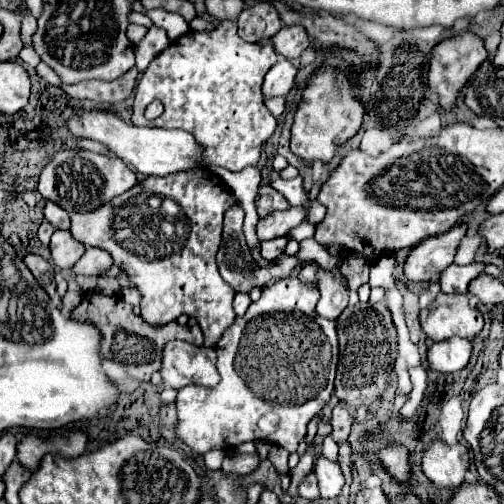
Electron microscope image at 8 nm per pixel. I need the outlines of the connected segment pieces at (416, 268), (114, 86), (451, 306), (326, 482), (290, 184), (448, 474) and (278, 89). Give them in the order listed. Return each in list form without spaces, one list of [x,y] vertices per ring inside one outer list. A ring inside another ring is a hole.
[[[460,224],[444,234],[436,234],[418,242],[418,246],[414,246],[406,258],[404,264],[406,278],[410,282],[430,282],[436,272],[452,264],[458,242],[462,240],[464,234],[466,224]]]
[[[132,68],[130,72],[126,72],[124,76],[112,80],[112,82],[90,80],[90,82],[80,82],[76,86],[60,84],[60,88],[72,98],[80,98],[80,100],[88,98],[88,100],[96,100],[96,102],[116,104],[116,102],[122,102],[132,96],[136,82],[138,82],[138,70]]]
[[[440,294],[420,312],[420,324],[432,342],[452,336],[472,340],[484,328],[484,318],[476,308],[468,306],[466,294]]]
[[[320,456],[316,460],[314,474],[318,476],[318,488],[322,498],[336,498],[342,492],[344,474],[336,462],[330,462],[324,456]]]
[[[296,176],[292,180],[284,180],[284,178],[274,178],[270,182],[270,186],[274,190],[278,190],[288,202],[290,206],[306,206],[310,200],[308,200],[308,194],[304,192],[304,186],[302,186],[302,178]]]
[[[436,440],[422,458],[422,470],[438,490],[456,490],[460,484],[464,484],[468,468],[470,454],[462,444],[450,446]]]
[[[284,58],[278,60],[276,66],[270,68],[270,72],[264,78],[262,94],[264,98],[274,98],[274,96],[286,96],[294,88],[294,78],[296,78],[296,68],[286,62]]]

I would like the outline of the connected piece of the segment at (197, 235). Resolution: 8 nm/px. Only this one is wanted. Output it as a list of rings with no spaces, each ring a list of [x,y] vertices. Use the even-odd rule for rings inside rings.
[[[188,170],[162,178],[146,178],[138,182],[132,190],[104,204],[102,208],[88,214],[72,214],[72,236],[84,244],[86,248],[102,248],[110,252],[116,266],[120,266],[130,282],[142,294],[142,318],[148,324],[168,324],[176,320],[180,314],[194,316],[198,326],[204,332],[204,344],[214,348],[218,338],[222,338],[224,330],[234,322],[236,314],[232,308],[234,288],[226,284],[218,272],[216,252],[222,240],[222,218],[224,212],[236,206],[236,198],[232,190],[210,170]],[[164,200],[172,200],[178,204],[178,210],[160,210]]]

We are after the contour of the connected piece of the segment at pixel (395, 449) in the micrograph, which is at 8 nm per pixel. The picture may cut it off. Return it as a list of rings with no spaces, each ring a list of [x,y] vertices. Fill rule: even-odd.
[[[394,444],[394,446],[386,446],[382,452],[380,452],[380,460],[384,464],[384,468],[388,470],[390,476],[402,480],[402,482],[408,482],[410,480],[410,466],[408,466],[408,450],[400,444]]]

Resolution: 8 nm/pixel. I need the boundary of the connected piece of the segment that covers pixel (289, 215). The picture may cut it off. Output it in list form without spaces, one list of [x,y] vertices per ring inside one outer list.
[[[288,208],[284,212],[272,212],[258,222],[258,240],[272,240],[278,236],[288,236],[292,228],[302,224],[308,218],[304,208]]]

